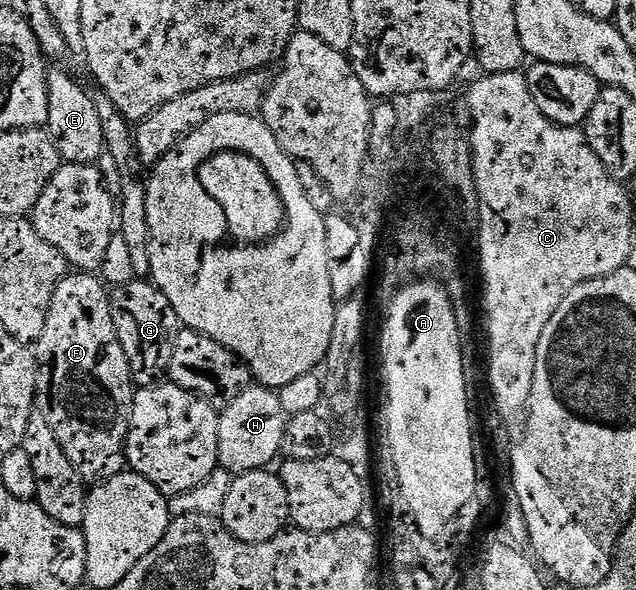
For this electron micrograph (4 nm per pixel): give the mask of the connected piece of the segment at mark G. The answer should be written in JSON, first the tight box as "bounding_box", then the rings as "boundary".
{"bounding_box":[111,278,181,388],"boundary":[[[144,278],[119,285],[111,297],[114,330],[118,330],[118,342],[122,342],[122,350],[126,350],[133,381],[141,388],[161,383],[168,376],[170,358],[174,358],[176,334],[181,327],[180,319],[174,314],[174,306],[170,306],[170,298]]]}

